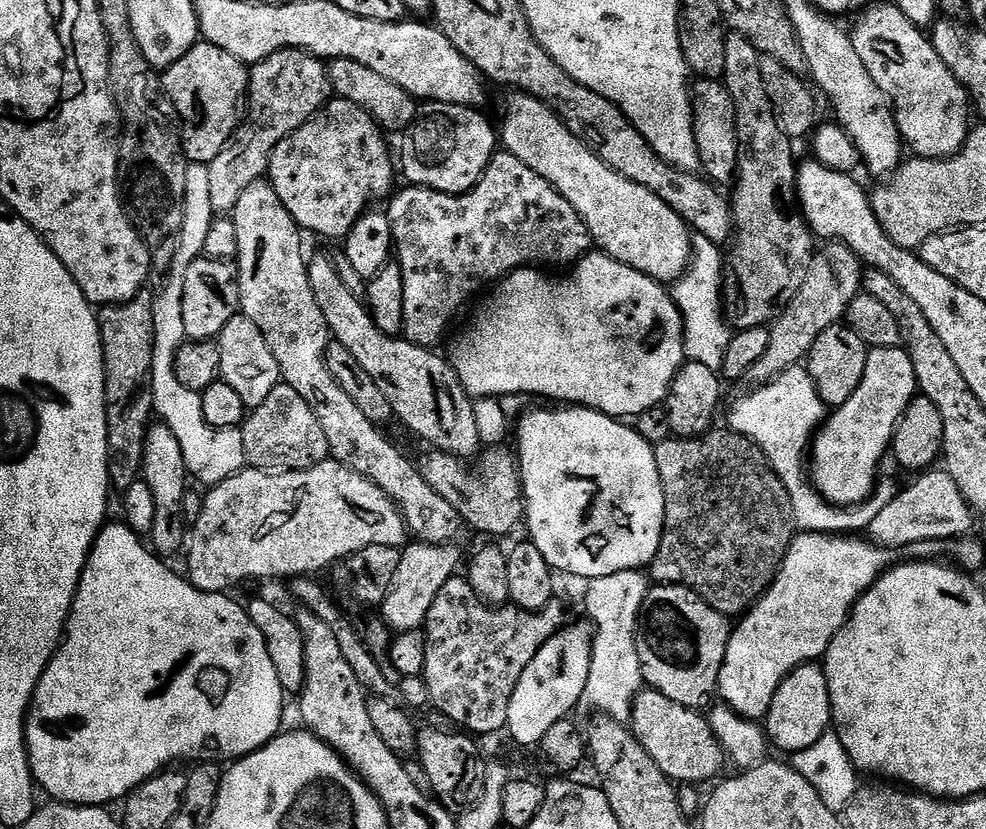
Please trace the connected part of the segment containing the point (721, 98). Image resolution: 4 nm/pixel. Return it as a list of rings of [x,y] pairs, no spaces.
[[[697,79],[690,91],[694,142],[698,146],[703,175],[717,186],[731,185],[738,171],[738,130],[734,122],[734,102],[720,80]]]

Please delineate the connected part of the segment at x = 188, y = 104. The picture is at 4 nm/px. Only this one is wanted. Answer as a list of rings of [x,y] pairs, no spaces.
[[[207,42],[196,43],[163,73],[164,91],[182,125],[184,152],[192,164],[212,164],[232,143],[246,108],[249,75],[249,65]]]

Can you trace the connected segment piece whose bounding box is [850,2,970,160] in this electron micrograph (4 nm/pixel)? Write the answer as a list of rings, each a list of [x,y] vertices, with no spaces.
[[[895,2],[873,3],[872,7],[863,9],[856,18],[856,25],[850,28],[854,50],[858,50],[858,58],[862,58],[870,78],[874,78],[874,86],[880,88],[891,105],[901,141],[907,147],[909,144],[917,157],[925,156],[931,160],[941,160],[959,152],[970,131],[970,102],[963,86],[954,78],[950,66],[938,58],[938,50],[934,50],[931,39],[914,22],[910,22],[902,10],[898,10]]]

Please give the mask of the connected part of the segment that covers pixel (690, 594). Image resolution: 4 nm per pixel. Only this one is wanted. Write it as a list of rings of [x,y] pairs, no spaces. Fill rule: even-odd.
[[[680,584],[649,587],[640,623],[636,625],[636,645],[644,684],[651,691],[661,692],[687,708],[707,709],[720,686],[720,671],[732,630],[729,617],[714,610],[714,606],[707,604],[694,590]]]

